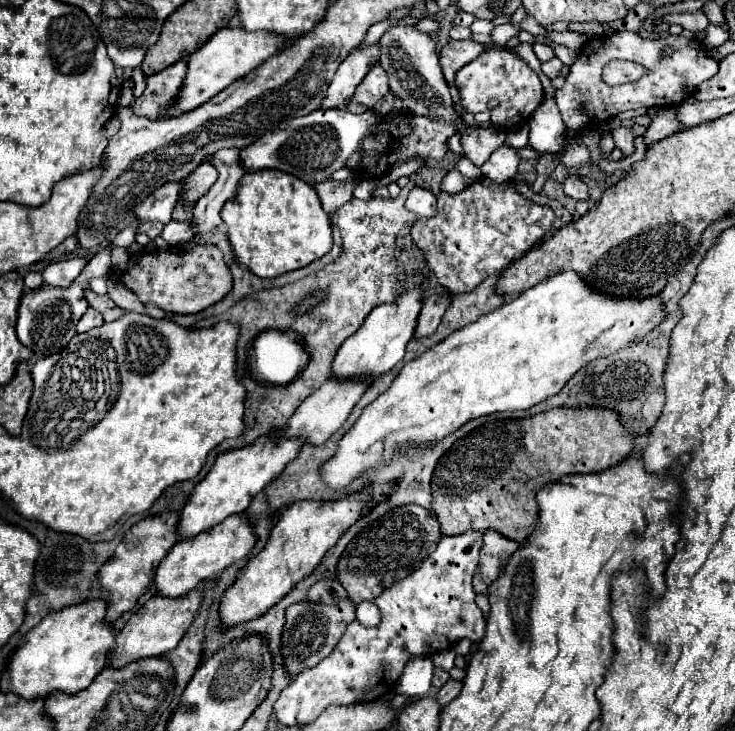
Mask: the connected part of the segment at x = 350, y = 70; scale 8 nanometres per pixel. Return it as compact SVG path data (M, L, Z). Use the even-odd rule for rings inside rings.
M372 45L362 51L354 49L350 57L346 57L346 61L342 61L342 65L338 67L320 107L322 109L342 109L352 99L356 87L370 71L368 63L376 63L376 61L378 61L378 45Z

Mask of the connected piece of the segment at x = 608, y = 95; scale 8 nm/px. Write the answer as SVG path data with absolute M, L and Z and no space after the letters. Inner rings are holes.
M624 30L614 35L592 37L582 45L578 59L570 67L564 87L556 91L554 101L566 123L566 131L582 133L586 129L594 129L606 123L610 117L616 117L622 111L642 109L642 107L646 109L674 107L686 97L690 97L700 83L712 79L716 73L718 73L718 63L708 55L708 51L696 39L688 39L684 35L668 35L666 39L664 37L662 39L642 39L635 32ZM666 45L672 45L674 53L670 57L660 57L660 49ZM612 59L636 61L638 65L646 67L648 73L634 83L610 87L602 81L602 69ZM574 117L576 119L584 117L586 123L572 123Z

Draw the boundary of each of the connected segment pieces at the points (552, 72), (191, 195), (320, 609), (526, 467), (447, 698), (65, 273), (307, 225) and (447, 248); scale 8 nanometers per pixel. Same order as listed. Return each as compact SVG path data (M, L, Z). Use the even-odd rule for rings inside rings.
M554 57L554 59L550 59L550 61L546 61L546 63L540 65L540 69L544 71L546 77L556 77L556 75L560 75L560 69L562 69L562 67L564 67L564 65L562 65L562 61L560 61L558 57Z
M204 161L188 179L182 181L182 203L196 203L216 183L218 171Z
M344 599L332 605L314 601L300 601L290 605L286 611L286 625L282 635L282 653L290 677L298 675L298 671L306 667L318 665L334 649L334 645L338 645L342 633L354 619L356 619L356 603L352 603L352 599Z
M556 407L544 413L522 419L488 421L466 437L458 439L438 461L432 477L434 513L442 525L444 535L460 535L468 529L488 531L494 529L518 543L526 541L538 525L536 493L542 485L558 481L570 473L594 473L606 471L618 461L630 457L634 449L634 435L620 423L620 415L602 407Z
M450 679L450 681L438 691L438 703L440 703L442 707L446 707L452 699L456 699L456 697L460 695L460 689L462 689L462 681Z
M76 257L76 259L68 259L68 261L60 261L60 263L50 263L44 271L42 277L48 285L56 285L56 287L70 287L78 273L84 269L86 265L86 257Z
M268 169L258 173L244 173L234 199L226 203L226 209L222 209L222 219L226 221L228 241L234 249L236 261L258 277L278 277L282 273L306 267L312 261L320 259L326 251L330 251L332 245L330 215L324 213L318 195L310 185L298 181L298 177L288 173L274 173Z
M482 177L456 195L442 191L438 195L438 213L430 219L416 221L412 225L412 239L414 245L426 255L428 267L438 277L442 287L458 295L476 289L486 277L502 273L506 265L522 257L522 253L526 253L534 243L544 239L550 233L552 223L554 211L550 207L540 207L536 203L526 201L520 193L516 193L516 189L510 183L494 183L488 177Z

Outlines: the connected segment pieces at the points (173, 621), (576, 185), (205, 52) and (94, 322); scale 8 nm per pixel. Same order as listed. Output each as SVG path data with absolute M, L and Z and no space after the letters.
M204 587L190 591L184 597L172 599L172 597L164 597L164 595L156 595L152 597L142 609L138 609L132 619L126 623L126 627L116 635L116 651L108 657L108 663L114 667L124 667L132 661L144 659L144 657L158 657L158 655L166 655L170 653L178 641L182 639L182 635L190 629L200 605L204 599Z
M568 175L566 181L564 181L564 193L576 201L590 201L590 195L588 195L588 187L586 183L576 177L576 175Z
M240 27L220 29L218 33L214 33L214 37L210 37L210 41L206 41L206 45L202 45L202 49L188 57L188 71L182 81L182 89L178 91L176 99L166 109L162 109L162 117L178 117L204 105L218 91L232 85L238 77L244 77L262 61L276 55L282 49L282 45L282 37L266 31L244 31Z
M90 307L90 309L84 313L82 321L78 321L76 331L78 331L78 333L84 333L84 331L90 331L90 329L94 329L94 327L100 327L102 323L104 323L102 315L100 315L96 309L92 309L92 307Z

